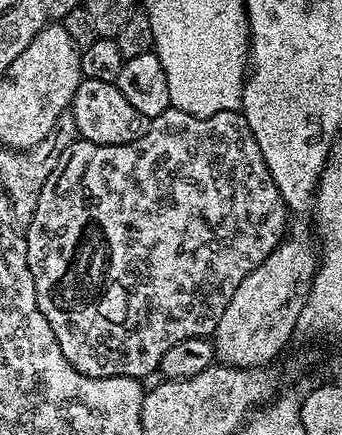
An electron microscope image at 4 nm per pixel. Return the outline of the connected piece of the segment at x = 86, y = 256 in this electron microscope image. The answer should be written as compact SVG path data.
M170 106L163 114L148 121L145 133L140 138L126 144L96 144L90 140L74 139L69 148L63 150L59 166L55 166L51 178L43 182L39 206L35 206L35 214L23 235L27 246L27 262L35 278L39 310L51 326L59 342L59 350L63 350L63 358L67 358L67 362L71 362L79 374L91 378L141 378L160 369L163 354L167 354L175 342L200 336L212 337L215 326L219 326L219 318L223 318L223 310L227 310L227 302L231 302L235 290L239 290L239 282L243 282L243 278L247 278L247 274L251 274L251 270L262 264L286 239L285 227L289 219L290 210L267 170L267 162L259 150L259 142L255 142L255 134L251 134L240 111L192 116Z

